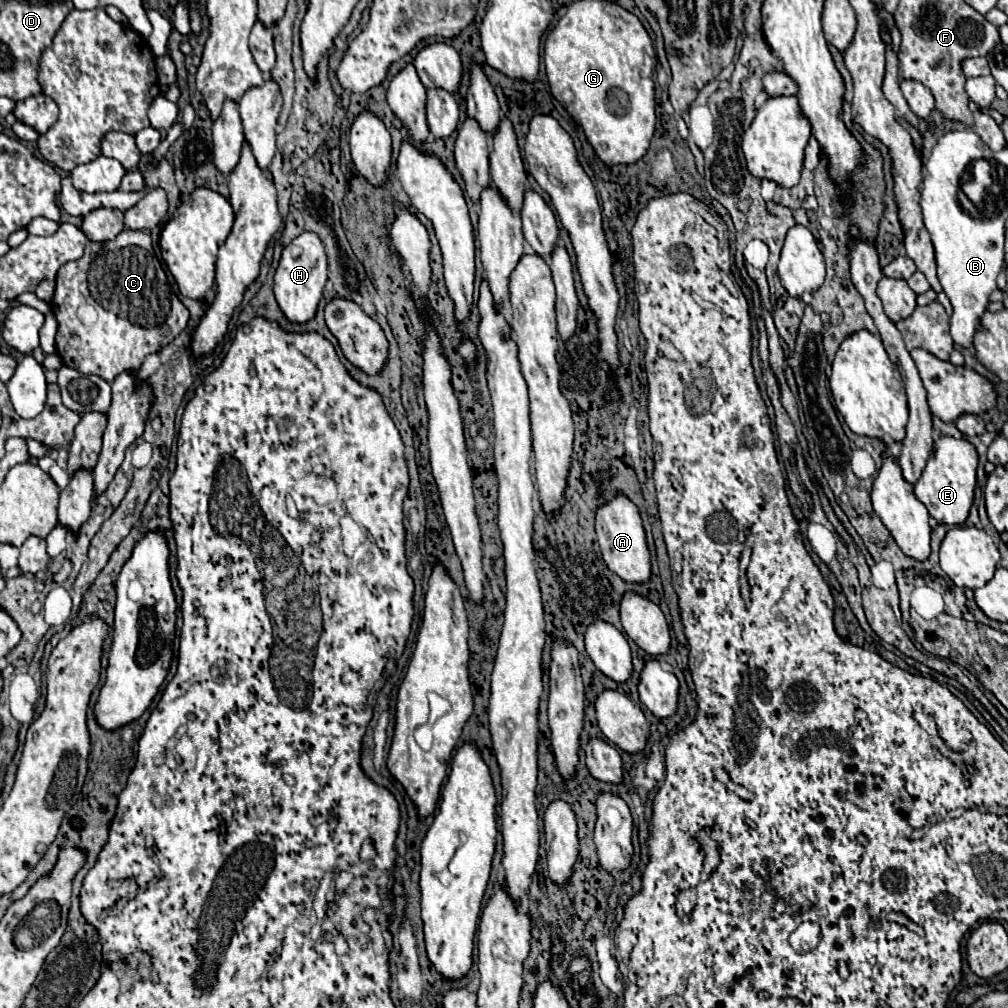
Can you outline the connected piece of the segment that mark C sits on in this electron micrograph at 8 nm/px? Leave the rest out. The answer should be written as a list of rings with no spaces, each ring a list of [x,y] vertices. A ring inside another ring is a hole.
[[[123,229],[113,241],[87,243],[85,255],[81,259],[65,263],[57,273],[57,289],[51,301],[51,311],[59,323],[57,353],[63,363],[83,375],[99,375],[107,383],[111,383],[119,373],[127,369],[139,369],[145,357],[169,345],[187,327],[189,319],[189,311],[165,279],[165,273],[153,253],[151,235],[147,231],[133,229]],[[83,305],[93,307],[97,313],[89,325],[79,317],[79,309]]]

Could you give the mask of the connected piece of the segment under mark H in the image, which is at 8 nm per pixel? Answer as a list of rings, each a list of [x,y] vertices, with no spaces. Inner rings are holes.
[[[303,231],[297,235],[281,253],[279,265],[275,269],[275,299],[289,321],[305,323],[309,321],[319,305],[319,299],[323,295],[323,287],[327,281],[327,255],[325,247],[317,233]]]

